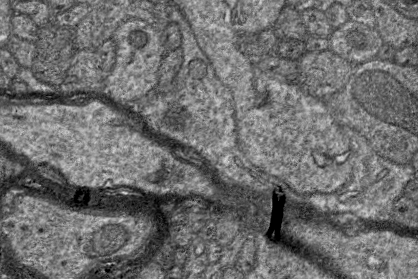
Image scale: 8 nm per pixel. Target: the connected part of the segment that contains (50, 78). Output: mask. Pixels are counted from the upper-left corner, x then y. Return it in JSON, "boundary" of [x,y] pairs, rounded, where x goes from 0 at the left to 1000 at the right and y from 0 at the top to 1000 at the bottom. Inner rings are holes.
{"boundary":[[[127,75],[93,97],[91,140],[84,151],[86,190],[74,251],[81,272],[98,294],[129,312],[141,312],[175,222],[184,186],[179,100],[139,93]]]}

